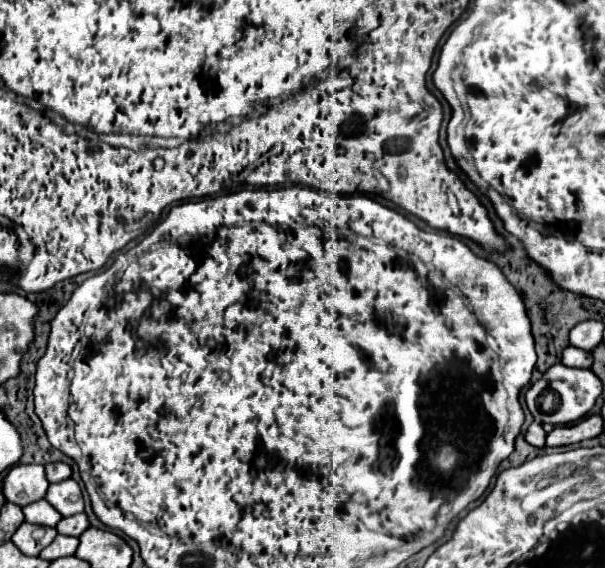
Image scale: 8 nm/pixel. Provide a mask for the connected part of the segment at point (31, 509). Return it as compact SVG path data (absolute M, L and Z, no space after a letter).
M36 500L22 508L24 520L30 524L42 524L42 526L56 526L62 518L46 500Z

